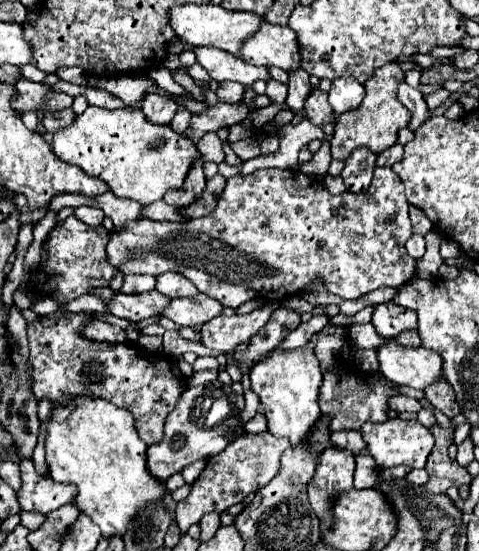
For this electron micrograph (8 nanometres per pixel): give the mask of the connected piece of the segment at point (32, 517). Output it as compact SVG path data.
M21 511L19 515L21 515L21 525L27 527L29 531L35 531L45 521L45 517L39 515L39 513L25 513L25 511Z

